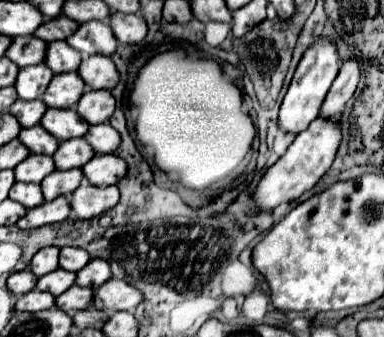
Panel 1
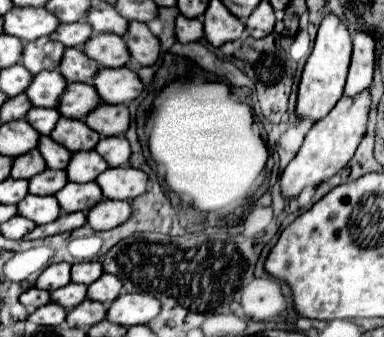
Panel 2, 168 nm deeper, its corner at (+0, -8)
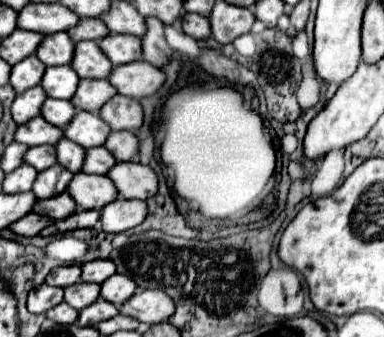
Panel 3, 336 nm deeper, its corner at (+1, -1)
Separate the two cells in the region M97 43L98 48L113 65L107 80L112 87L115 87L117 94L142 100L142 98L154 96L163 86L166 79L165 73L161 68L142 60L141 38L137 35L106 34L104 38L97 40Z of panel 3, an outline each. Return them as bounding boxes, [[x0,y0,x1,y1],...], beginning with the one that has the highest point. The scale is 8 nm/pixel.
[[97,34,141,66],[107,60,166,100]]

